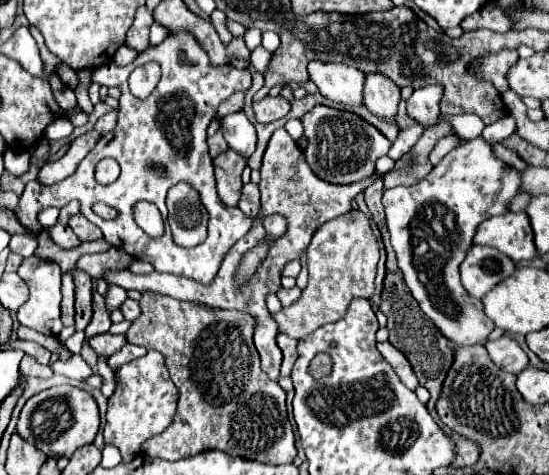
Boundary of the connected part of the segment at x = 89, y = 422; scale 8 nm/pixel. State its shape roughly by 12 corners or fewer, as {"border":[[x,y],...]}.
{"border":[[71,385],[33,395],[17,433],[71,457],[99,429],[95,399]]}

